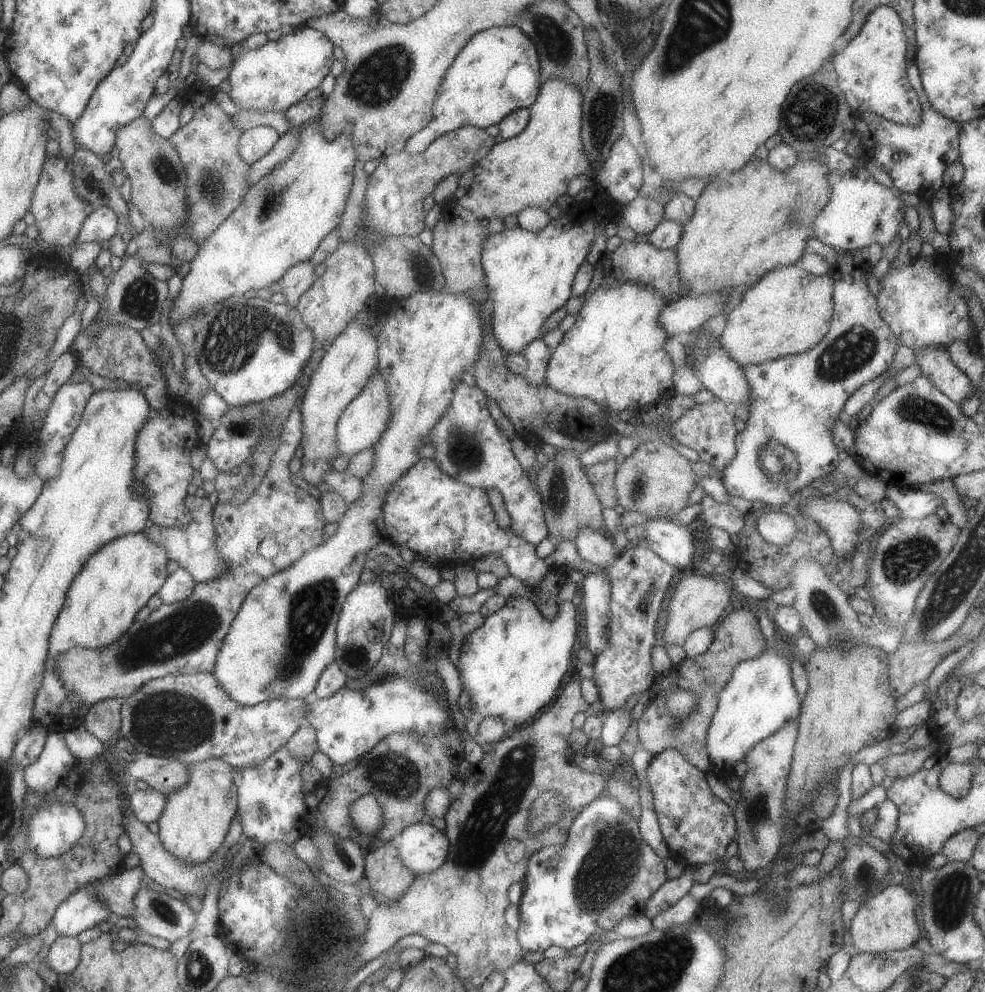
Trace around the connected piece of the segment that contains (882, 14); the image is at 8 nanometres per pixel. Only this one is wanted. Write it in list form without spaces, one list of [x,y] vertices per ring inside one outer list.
[[[888,6],[876,8],[867,16],[861,31],[833,59],[839,87],[856,112],[874,113],[889,121],[916,126],[921,121],[921,104],[910,84],[906,63],[906,26],[900,15]]]

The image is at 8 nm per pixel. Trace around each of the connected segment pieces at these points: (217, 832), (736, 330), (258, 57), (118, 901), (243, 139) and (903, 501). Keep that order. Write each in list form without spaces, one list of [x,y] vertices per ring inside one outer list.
[[[211,758],[190,765],[190,778],[182,788],[165,795],[164,810],[158,820],[160,842],[164,848],[179,861],[187,865],[197,865],[210,861],[222,851],[222,842],[228,834],[230,823],[237,814],[238,799],[233,775],[233,766],[221,758]]]
[[[799,263],[772,268],[728,312],[725,329],[719,335],[722,348],[741,367],[806,352],[830,330],[835,309],[833,294],[834,281],[828,273],[813,275]]]
[[[303,25],[284,34],[281,40],[269,41],[254,50],[238,51],[228,74],[232,84],[230,98],[242,111],[285,112],[301,102],[308,92],[320,88],[336,60],[334,47],[322,32]]]
[[[139,866],[134,869],[122,868],[116,876],[96,882],[97,895],[105,905],[121,917],[132,917],[135,911],[135,893],[141,889],[139,886],[141,871]]]
[[[256,126],[244,130],[238,142],[238,154],[248,165],[261,160],[278,143],[280,135],[270,126]]]
[[[887,485],[886,496],[891,497],[898,506],[901,519],[921,519],[936,513],[936,508],[942,505],[936,494],[922,491],[918,488]]]

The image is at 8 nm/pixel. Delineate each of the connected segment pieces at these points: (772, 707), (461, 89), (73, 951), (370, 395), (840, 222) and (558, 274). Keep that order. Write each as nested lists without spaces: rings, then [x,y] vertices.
[[[769,648],[761,657],[737,664],[730,680],[719,694],[719,706],[706,738],[710,772],[722,781],[734,776],[734,766],[744,761],[750,748],[778,732],[786,720],[799,718],[802,701],[792,683],[790,661]]]
[[[492,27],[476,33],[444,75],[433,104],[433,119],[407,140],[404,151],[421,153],[443,134],[462,127],[486,129],[515,110],[531,107],[542,85],[539,62],[534,43],[519,27]]]
[[[60,935],[49,949],[48,964],[59,975],[69,975],[81,961],[81,946],[77,935]]]
[[[376,370],[362,392],[359,392],[358,396],[346,407],[346,410],[340,414],[340,420],[336,424],[336,444],[338,444],[338,454],[336,456],[338,458],[350,458],[354,454],[374,446],[380,440],[382,432],[386,430],[388,422],[390,422],[390,396],[388,396],[386,380]]]
[[[867,157],[863,159],[859,169],[850,172],[830,171],[830,200],[817,214],[813,228],[815,240],[820,240],[834,250],[852,251],[866,248],[870,244],[888,246],[904,222],[904,213],[908,205],[904,202],[902,193],[882,185],[866,169]]]
[[[596,194],[596,198],[594,200],[588,202],[582,202],[581,204],[575,203],[573,207],[571,207],[567,212],[563,212],[564,216],[561,219],[551,220],[546,228],[543,228],[540,232],[533,233],[523,229],[518,226],[514,230],[509,230],[505,228],[504,232],[500,232],[500,234],[490,234],[490,236],[486,236],[484,240],[482,240],[482,256],[481,261],[483,264],[483,269],[486,274],[486,283],[488,288],[488,298],[490,300],[490,308],[492,313],[491,324],[493,326],[493,333],[495,337],[498,338],[498,344],[501,346],[505,352],[510,352],[510,354],[514,354],[514,352],[522,353],[531,342],[534,340],[541,338],[541,330],[542,326],[544,326],[544,322],[548,320],[548,317],[556,312],[559,308],[564,306],[568,300],[572,297],[572,284],[574,282],[574,278],[576,276],[576,272],[578,272],[578,268],[582,266],[582,263],[586,261],[586,256],[591,250],[592,244],[598,234],[599,228],[605,228],[606,224],[614,220],[616,218],[616,214],[618,214],[619,204],[611,201],[610,204],[606,206],[604,204],[604,194]]]

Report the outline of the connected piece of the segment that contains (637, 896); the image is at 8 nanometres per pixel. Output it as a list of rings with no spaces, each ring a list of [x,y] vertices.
[[[603,794],[598,796],[595,800],[592,800],[582,812],[574,818],[572,822],[569,838],[564,846],[550,846],[542,848],[539,852],[536,852],[530,859],[527,867],[527,874],[524,878],[524,885],[522,886],[521,898],[518,900],[520,908],[520,928],[517,930],[518,941],[522,946],[522,949],[531,952],[542,952],[551,946],[558,946],[566,949],[567,952],[576,952],[579,950],[591,947],[594,943],[595,937],[604,930],[614,931],[614,928],[618,926],[618,923],[623,918],[636,917],[637,915],[643,914],[646,910],[646,902],[654,895],[654,892],[658,891],[658,888],[662,887],[668,881],[666,874],[665,861],[652,850],[648,844],[645,843],[642,834],[639,831],[639,822],[636,821],[630,812],[626,811],[626,808],[622,807],[622,804],[610,796]]]

